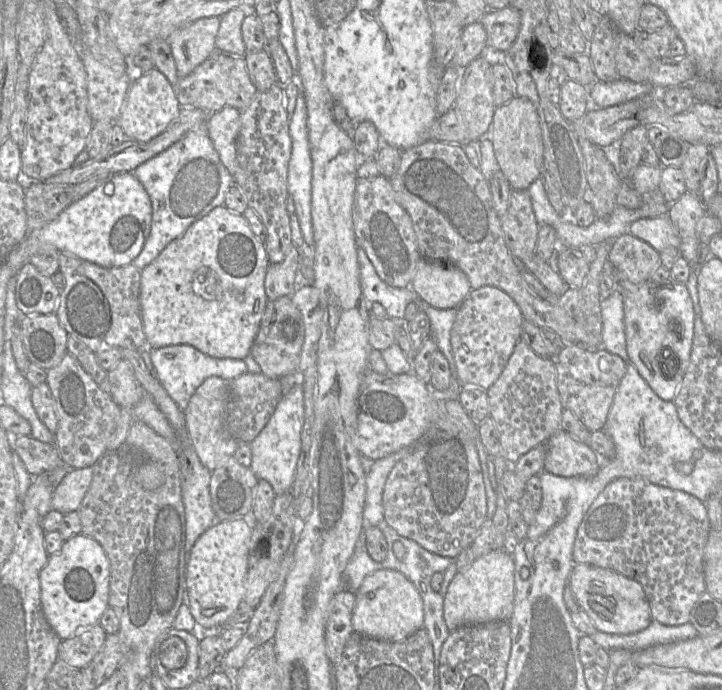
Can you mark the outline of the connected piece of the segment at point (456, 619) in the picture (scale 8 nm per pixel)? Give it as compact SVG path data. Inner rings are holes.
M497 548L476 558L465 571L458 571L444 595L443 613L449 631L463 625L509 621L514 607L514 571L513 556Z

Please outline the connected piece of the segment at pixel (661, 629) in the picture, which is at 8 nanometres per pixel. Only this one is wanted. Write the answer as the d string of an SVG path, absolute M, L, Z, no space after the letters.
M652 620L648 627L633 634L610 634L596 631L590 637L599 647L607 651L615 649L637 651L655 645L692 639L697 635L699 635L697 630L690 622L668 626Z

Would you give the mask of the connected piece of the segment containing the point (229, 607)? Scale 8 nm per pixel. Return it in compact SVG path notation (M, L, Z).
M245 518L221 521L209 527L191 549L186 566L186 589L189 597L190 612L201 632L218 632L225 626L227 619L236 611L245 595L245 580L248 568L249 543L252 529Z

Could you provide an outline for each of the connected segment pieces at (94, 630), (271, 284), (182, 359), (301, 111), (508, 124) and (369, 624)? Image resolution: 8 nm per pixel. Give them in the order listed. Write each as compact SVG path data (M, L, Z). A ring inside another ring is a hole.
M99 623L85 628L74 637L61 641L58 658L72 668L84 669L99 652L106 637Z
M293 245L284 260L269 264L264 288L268 301L291 296L296 290L296 275L300 267L301 251Z
M189 344L151 348L149 350L149 356L154 367L154 375L182 411L186 409L196 389L208 377L218 376L224 380L233 381L246 372L253 374L261 373L261 368L250 354L243 360L233 358L213 358Z
M302 92L290 118L289 133L292 141L288 164L288 195L294 201L295 214L306 244L313 248L314 237L311 217L312 159L307 128L307 108Z
M516 95L507 104L496 108L491 128L488 132L494 146L494 152L500 170L514 190L527 190L531 184L541 178L544 171L544 145L539 116L535 105L527 98Z
M381 569L369 574L355 594L352 628L356 633L399 642L423 627L423 600L414 584L397 570Z

